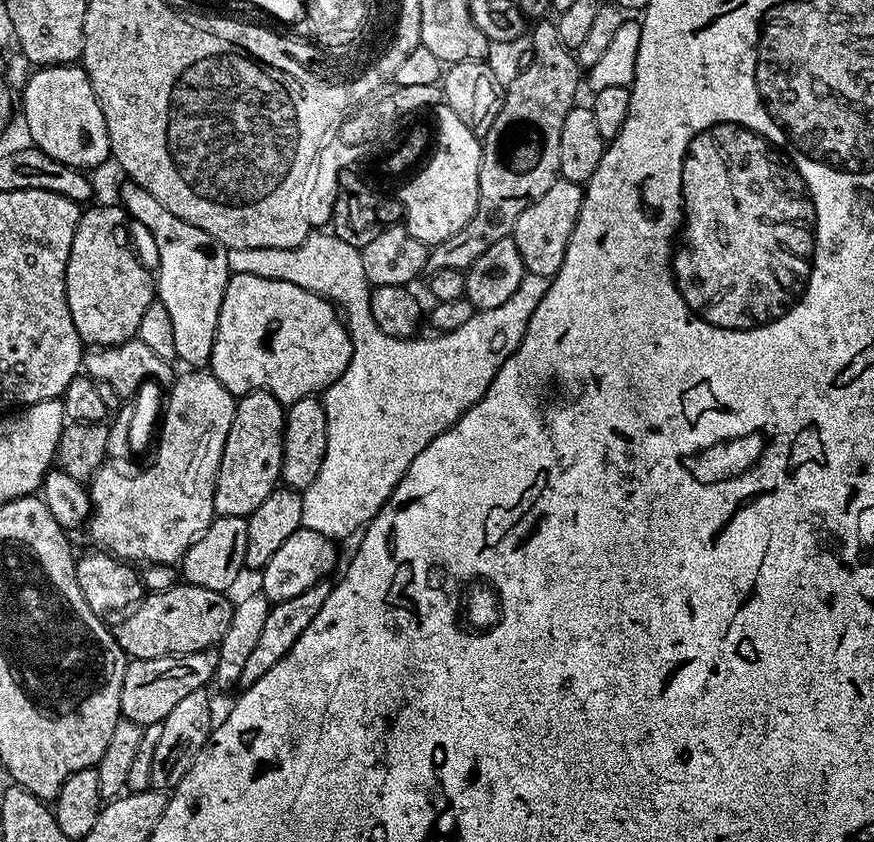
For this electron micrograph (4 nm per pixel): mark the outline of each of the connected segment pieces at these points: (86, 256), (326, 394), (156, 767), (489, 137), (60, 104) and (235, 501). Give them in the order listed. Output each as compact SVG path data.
M104 204L101 208L89 207L81 215L66 266L70 314L81 341L88 346L125 344L133 339L146 306L154 303L153 273L144 269L143 262L136 257L128 241L123 207L113 204Z
M313 231L297 248L230 248L228 271L302 286L302 290L319 292L342 310L348 336L352 339L352 357L342 375L322 393L328 427L326 458L322 462L322 470L318 470L318 478L314 478L310 487L302 492L303 527L329 536L334 542L340 542L343 536L355 537L367 526L388 502L410 462L414 462L414 458L418 458L418 454L422 454L422 450L426 450L438 434L458 422L470 406L484 397L506 358L510 358L522 342L528 320L538 302L542 302L550 283L547 276L525 274L518 290L514 290L502 306L494 306L494 310L485 312L473 311L470 322L458 326L458 330L433 335L433 340L399 340L390 338L390 334L382 334L382 330L378 330L378 322L374 322L374 314L370 310L372 297L366 270L362 270L360 249L350 246L350 242L342 242L342 238L331 231Z
M203 688L194 690L194 694L186 694L186 698L178 701L178 706L166 714L162 722L162 735L158 738L158 746L154 748L154 763L150 766L150 785L155 791L171 793L173 788L190 774L190 766L204 750L204 743L212 734L212 700Z
M545 18L539 22L533 23L530 28L531 48L533 50L533 61L530 66L521 68L514 82L506 87L504 100L500 103L498 110L498 118L494 118L494 126L490 126L490 130L482 137L482 147L480 150L480 173L478 174L478 206L474 210L474 214L470 218L470 222L466 222L466 226L462 226L462 230L458 230L458 234L450 234L450 238L446 238L441 244L435 245L428 253L429 273L438 270L466 270L472 265L482 254L482 250L486 250L490 246L494 246L494 242L498 242L498 238L506 238L512 235L514 226L518 222L518 214L522 214L522 210L526 210L532 204L533 200L542 198L542 194L546 194L546 190L550 190L550 186L554 186L554 182L560 174L558 166L558 134L562 134L562 121L566 119L566 114L570 114L570 110L577 103L576 87L582 84L582 69L576 62L573 49L568 48L562 42L562 38L558 34L555 23L551 19Z
M44 66L39 70L33 71L36 72L28 80L28 85L24 88L24 124L28 127L28 132L32 135L31 143L42 149L46 154L50 154L50 158L54 158L58 162L63 164L69 164L71 168L78 168L81 170L93 170L105 159L106 161L110 156L110 149L108 147L108 131L106 130L106 122L104 121L104 115L102 110L98 106L96 101L96 95L94 90L90 86L90 78L84 72L83 67L80 66Z
M266 391L248 392L236 400L236 413L216 475L214 506L221 516L251 516L281 483L285 405Z

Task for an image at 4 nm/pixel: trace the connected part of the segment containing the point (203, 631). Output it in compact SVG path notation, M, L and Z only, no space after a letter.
M177 582L172 588L161 592L149 591L144 599L135 605L134 610L129 611L123 617L125 620L120 625L115 625L114 635L118 646L124 651L125 657L132 660L149 660L163 656L194 654L219 645L220 640L226 634L226 630L230 630L234 604L233 601L228 601L228 598L223 592L206 590L202 586L194 586L187 582Z

